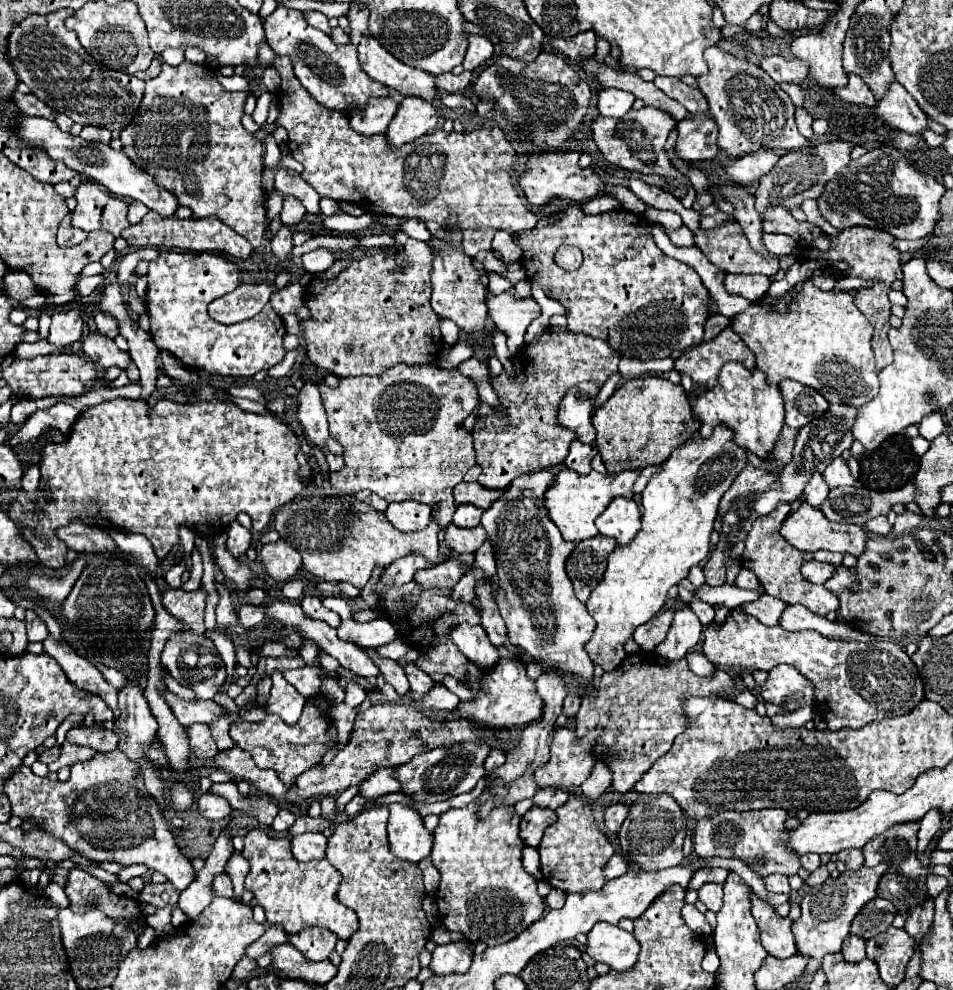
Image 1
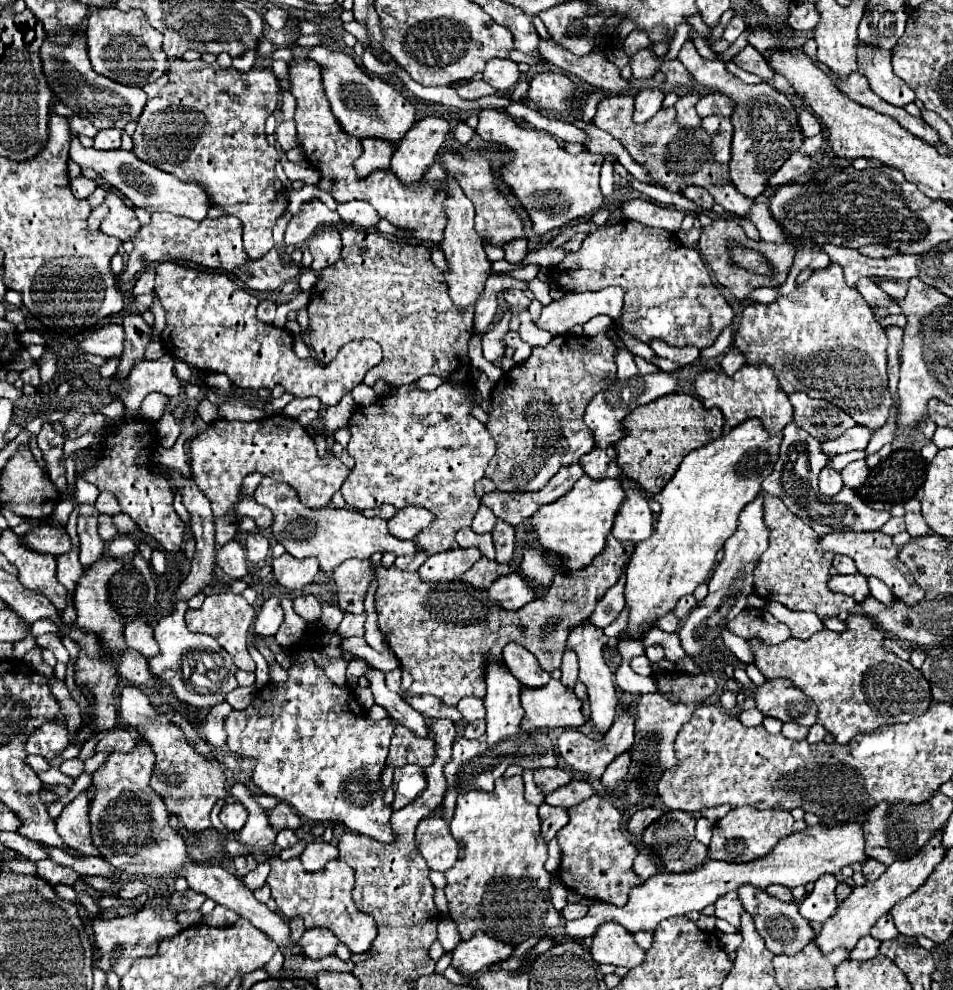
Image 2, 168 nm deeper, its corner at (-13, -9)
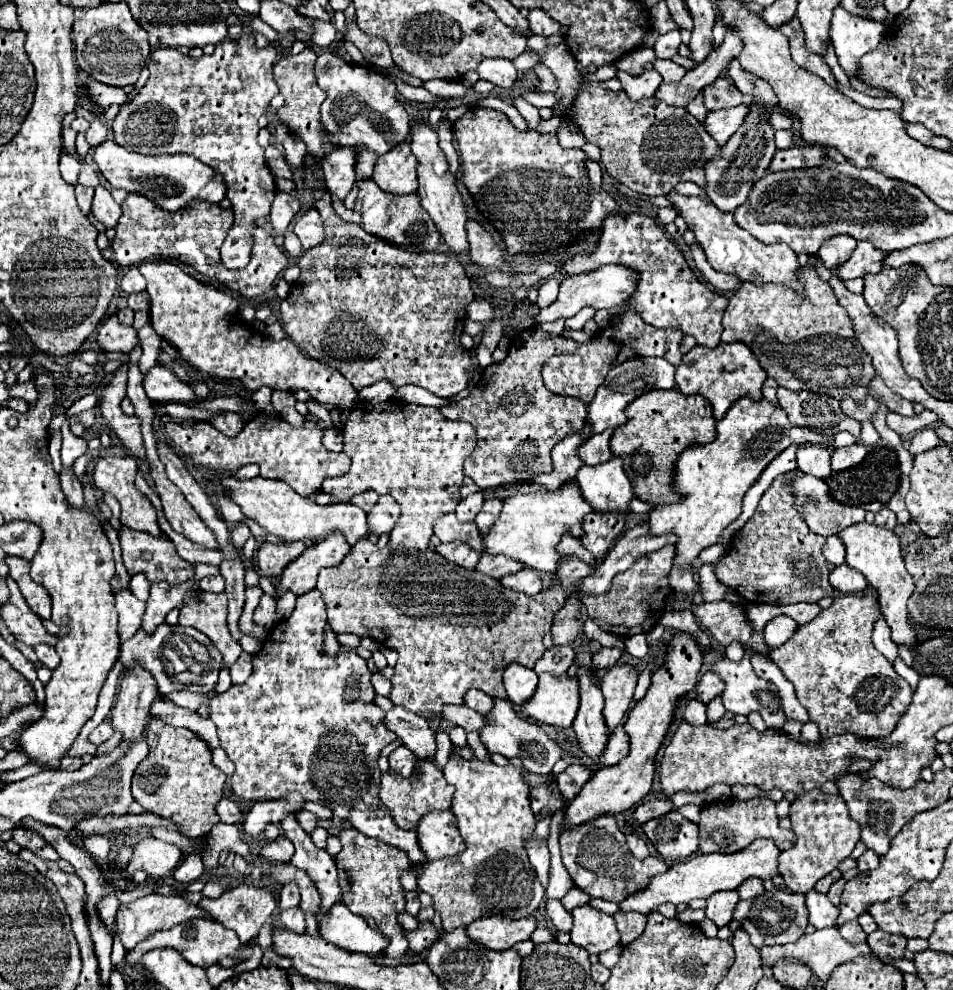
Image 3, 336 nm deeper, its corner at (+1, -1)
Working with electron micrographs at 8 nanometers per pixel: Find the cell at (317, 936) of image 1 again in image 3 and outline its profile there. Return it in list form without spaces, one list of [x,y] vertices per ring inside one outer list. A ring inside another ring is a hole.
[[[294,907],[294,909],[288,909],[280,915],[284,927],[288,927],[292,933],[306,933],[306,921],[304,921],[304,913]]]

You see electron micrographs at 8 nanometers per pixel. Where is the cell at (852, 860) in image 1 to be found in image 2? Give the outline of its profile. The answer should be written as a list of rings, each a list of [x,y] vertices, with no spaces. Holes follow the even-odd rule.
[[[866,859],[866,861],[864,861],[862,873],[864,873],[866,881],[876,881],[884,871],[886,871],[886,867],[884,867],[882,863],[878,863],[878,861],[874,861],[874,859]]]

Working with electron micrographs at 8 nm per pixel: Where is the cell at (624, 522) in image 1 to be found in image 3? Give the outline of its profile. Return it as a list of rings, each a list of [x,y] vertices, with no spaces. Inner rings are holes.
[[[618,457],[594,467],[582,465],[576,475],[576,481],[582,489],[584,499],[594,507],[596,513],[600,515],[630,513],[628,505],[634,497],[634,489]]]

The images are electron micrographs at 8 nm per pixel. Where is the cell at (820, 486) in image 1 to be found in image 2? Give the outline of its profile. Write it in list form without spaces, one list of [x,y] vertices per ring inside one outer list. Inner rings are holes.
[[[826,465],[818,475],[818,485],[820,485],[822,495],[836,495],[842,489],[842,477],[838,471]]]

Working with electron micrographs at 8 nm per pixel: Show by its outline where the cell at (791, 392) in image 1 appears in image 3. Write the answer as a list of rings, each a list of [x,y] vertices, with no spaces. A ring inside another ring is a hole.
[[[778,387],[778,403],[786,411],[790,423],[796,427],[808,427],[828,437],[836,435],[838,431],[850,431],[856,442],[860,442],[862,423],[848,417],[840,403],[828,395]]]

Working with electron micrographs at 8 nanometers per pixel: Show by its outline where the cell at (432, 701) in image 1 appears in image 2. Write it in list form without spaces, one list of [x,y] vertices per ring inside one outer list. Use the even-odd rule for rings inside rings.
[[[466,697],[458,703],[458,711],[462,711],[464,721],[472,723],[476,719],[484,719],[486,717],[486,709],[484,709],[484,701],[478,697]]]

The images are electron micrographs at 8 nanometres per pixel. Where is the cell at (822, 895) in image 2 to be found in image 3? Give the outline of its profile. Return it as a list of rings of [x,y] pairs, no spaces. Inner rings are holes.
[[[812,889],[804,897],[806,897],[806,907],[810,911],[810,923],[816,929],[834,927],[836,925],[838,909],[828,901],[828,897],[824,893],[818,893],[816,889]]]

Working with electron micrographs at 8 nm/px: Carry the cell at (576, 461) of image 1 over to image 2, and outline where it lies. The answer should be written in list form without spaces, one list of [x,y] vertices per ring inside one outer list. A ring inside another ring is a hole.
[[[594,447],[588,455],[580,457],[580,465],[584,467],[586,475],[590,475],[592,479],[606,479],[606,477],[620,477],[622,469],[616,463],[616,449],[608,447],[608,449],[600,449]]]

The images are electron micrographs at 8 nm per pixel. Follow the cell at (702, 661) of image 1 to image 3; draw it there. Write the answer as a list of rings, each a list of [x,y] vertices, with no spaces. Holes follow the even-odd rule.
[[[714,697],[714,699],[706,705],[706,709],[708,709],[708,719],[712,719],[712,721],[718,721],[718,719],[724,717],[724,713],[726,713],[724,705],[720,703],[720,697]]]

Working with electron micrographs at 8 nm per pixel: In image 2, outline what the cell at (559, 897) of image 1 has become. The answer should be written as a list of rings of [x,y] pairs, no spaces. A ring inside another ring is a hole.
[[[576,903],[576,905],[566,905],[564,911],[562,911],[562,915],[564,915],[566,921],[572,921],[572,919],[582,919],[586,915],[586,911],[588,911],[586,905],[578,905]]]

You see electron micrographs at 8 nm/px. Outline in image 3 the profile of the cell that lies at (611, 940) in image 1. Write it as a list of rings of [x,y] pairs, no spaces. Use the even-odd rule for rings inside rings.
[[[590,905],[576,907],[572,911],[574,927],[572,927],[572,943],[584,947],[588,953],[606,953],[612,947],[620,945],[620,931],[616,929],[616,921],[612,915],[606,915]]]

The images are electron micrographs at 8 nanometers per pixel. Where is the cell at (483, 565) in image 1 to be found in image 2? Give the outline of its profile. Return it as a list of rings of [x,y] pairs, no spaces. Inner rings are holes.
[[[498,521],[492,531],[494,547],[496,547],[496,561],[498,563],[508,563],[512,561],[514,553],[514,543],[516,543],[516,529],[510,523]]]

